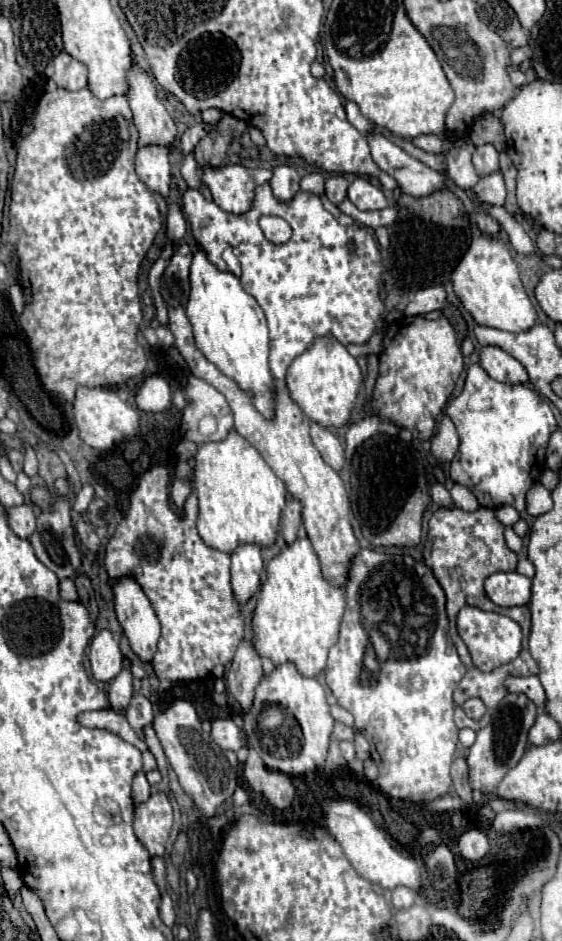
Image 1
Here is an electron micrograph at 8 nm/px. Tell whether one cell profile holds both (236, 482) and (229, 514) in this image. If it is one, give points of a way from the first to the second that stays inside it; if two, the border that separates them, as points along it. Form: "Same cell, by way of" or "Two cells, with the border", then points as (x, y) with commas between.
Same cell, by way of (215, 498)

